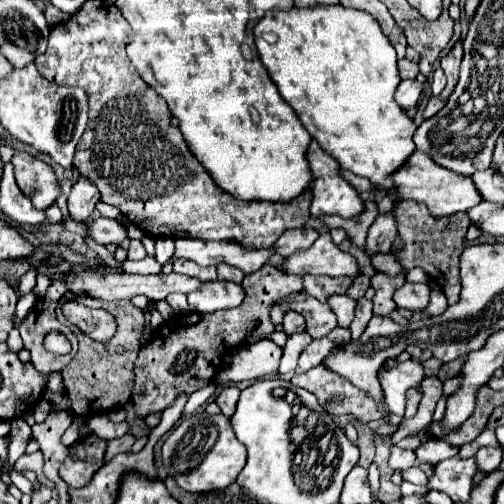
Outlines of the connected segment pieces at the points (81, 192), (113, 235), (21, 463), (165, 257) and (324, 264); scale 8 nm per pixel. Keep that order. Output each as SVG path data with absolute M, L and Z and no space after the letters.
M79 177L79 181L73 185L71 195L69 195L69 215L75 221L87 223L89 215L95 209L95 203L101 199L99 189L87 179L87 177Z
M105 217L95 219L95 223L91 227L87 227L87 237L95 239L95 243L99 243L99 245L109 245L109 243L119 245L127 239L123 225L119 221L105 219Z
M37 451L37 453L25 453L23 457L17 459L15 469L21 472L33 471L37 473L37 477L45 478L45 475L43 475L43 464L44 457L41 451Z
M157 239L155 241L155 257L161 265L165 265L165 261L169 261L169 255L173 255L173 239Z
M329 233L321 235L311 245L311 249L303 249L285 257L277 265L277 269L289 275L329 275L329 277L359 273L355 259L349 253L343 253L337 245L333 245Z

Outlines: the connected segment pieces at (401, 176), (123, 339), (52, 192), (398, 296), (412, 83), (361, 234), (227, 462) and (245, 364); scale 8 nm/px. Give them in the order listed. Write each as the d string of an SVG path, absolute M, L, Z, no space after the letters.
M415 151L413 157L409 157L409 161L393 175L393 179L397 183L397 193L401 199L423 201L435 217L449 217L459 211L469 211L471 207L475 207L477 203L483 201L483 197L477 191L477 187L473 185L471 177L453 173L453 171L437 165L427 153L421 153L421 151Z
M81 299L81 303L89 307L107 309L117 319L117 333L107 343L95 343L77 333L79 350L73 361L61 371L65 393L71 399L71 413L81 417L93 417L97 413L109 413L113 409L121 409L131 397L131 377L133 377L133 361L141 349L141 331L145 327L143 311L137 309L131 301L115 301L103 303L93 299Z
M17 151L11 163L15 167L15 179L19 189L33 201L37 209L47 209L51 203L55 203L61 191L53 169L45 161L29 153Z
M405 283L395 291L395 303L407 311L423 311L429 305L429 287L423 283Z
M407 79L399 83L399 89L395 93L395 101L401 105L401 109L409 109L413 105L417 105L419 97L423 91L423 83L419 83L417 79Z
M367 201L365 203L367 209L365 213L361 213L361 217L355 217L355 219L343 219L343 217L323 217L323 223L329 227L329 229L335 229L335 227L341 227L345 229L345 233L349 235L349 239L359 247L363 249L365 245L365 237L367 237L367 229L371 225L371 221L379 215L377 213L377 205L373 201Z
M193 413L191 417L185 417L163 443L163 465L167 473L177 481L181 489L193 493L225 489L229 483L235 483L237 475L245 467L245 461L247 449L237 441L231 423L223 413Z
M257 341L251 347L239 347L233 353L233 361L229 369L221 369L217 373L217 385L237 383L243 379L261 379L273 375L281 361L281 347L273 341Z

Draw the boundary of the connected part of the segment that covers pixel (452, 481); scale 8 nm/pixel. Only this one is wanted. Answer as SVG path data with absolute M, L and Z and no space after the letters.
M455 455L455 457L443 459L441 463L437 463L433 475L427 479L427 485L419 485L419 487L423 487L425 493L431 491L431 489L443 491L455 503L469 501L473 471L477 471L475 457L463 459L463 457Z

